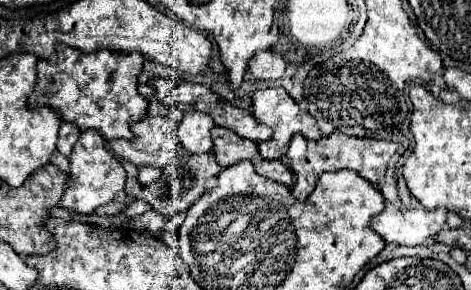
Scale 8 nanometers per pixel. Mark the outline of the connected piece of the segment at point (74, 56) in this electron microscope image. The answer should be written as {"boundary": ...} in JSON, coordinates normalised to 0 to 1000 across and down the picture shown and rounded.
{"boundary":[[[121,155],[117,176],[117,224],[96,203],[79,217],[83,259],[70,341],[83,362],[121,369],[134,417],[155,417],[176,452],[206,445],[223,479],[278,479],[278,431],[291,410],[304,410],[316,369],[312,334],[291,314],[291,259],[304,238],[308,197],[295,183],[248,183],[231,169],[176,183],[142,155]]]}

